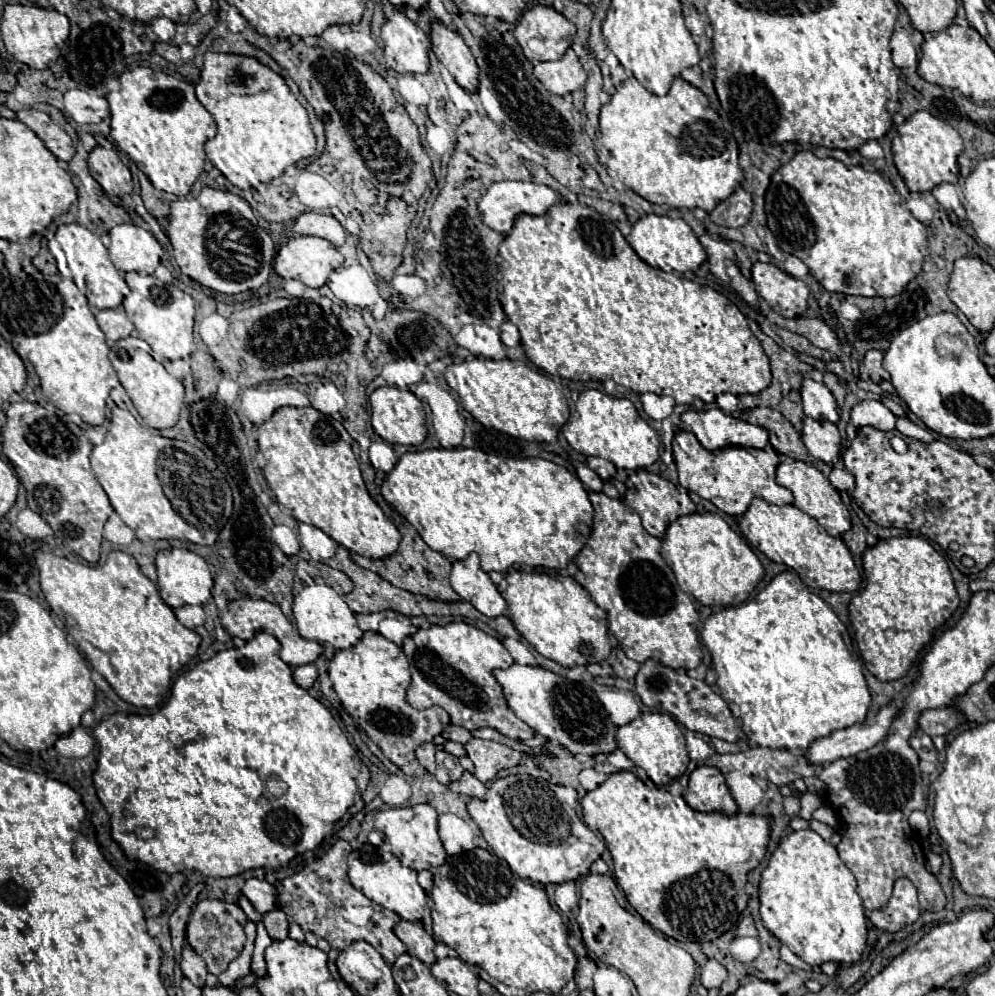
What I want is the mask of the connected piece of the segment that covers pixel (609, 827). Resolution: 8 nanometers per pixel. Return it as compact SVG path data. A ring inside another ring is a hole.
M615 772L581 800L583 820L605 838L613 856L613 874L617 886L623 888L629 904L655 930L679 942L707 942L731 930L739 914L747 906L747 872L753 870L765 856L769 842L769 818L755 814L721 814L697 812L677 800L663 788L645 786L633 772Z

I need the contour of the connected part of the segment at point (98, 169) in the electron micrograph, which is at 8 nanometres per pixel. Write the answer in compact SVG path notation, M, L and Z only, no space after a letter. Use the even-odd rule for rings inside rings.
M95 146L87 158L91 176L101 184L109 196L125 196L133 190L129 168L119 160L115 150Z

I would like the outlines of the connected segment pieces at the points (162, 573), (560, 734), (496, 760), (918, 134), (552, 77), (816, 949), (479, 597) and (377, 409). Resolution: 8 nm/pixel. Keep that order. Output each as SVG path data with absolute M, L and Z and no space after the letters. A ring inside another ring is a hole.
M167 548L157 552L157 576L159 576L159 594L171 608L181 608L185 604L205 604L211 598L211 588L214 580L209 564L197 556L195 552L189 552L187 548Z
M513 664L505 670L495 670L493 674L503 686L503 694L515 716L529 724L543 738L561 744L571 754L597 756L617 750L617 726L611 722L603 704L587 684L571 682L569 678L557 676L545 668L521 664Z
M483 740L467 742L465 750L467 750L467 756L471 758L471 762L475 764L475 776L481 782L489 782L499 770L519 764L525 756L499 742L483 742Z
M915 112L897 128L891 148L895 166L911 192L929 192L941 182L955 184L959 180L957 156L963 152L963 138L946 120L929 112Z
M569 48L555 62L539 62L535 64L535 78L551 92L551 94L569 94L581 90L585 86L587 74L577 58L577 54Z
M811 828L791 832L779 842L775 852L771 854L767 868L761 872L759 900L761 900L763 926L809 966L819 966L823 962L853 964L861 958L867 942L867 924L865 924L867 920L863 902L857 894L855 876L841 862L837 848L827 840L823 840Z
M469 554L465 560L453 562L449 582L465 602L473 604L489 618L501 616L507 610L507 602L499 594L497 586L491 582L489 574L481 570L477 554Z
M381 386L371 396L371 424L375 434L379 434L389 444L405 444L405 446L419 446L427 438L427 426L425 426L425 408L421 400L409 392L399 390L393 386Z

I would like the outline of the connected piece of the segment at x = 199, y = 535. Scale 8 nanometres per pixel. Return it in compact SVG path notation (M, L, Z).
M113 408L111 428L101 446L91 452L93 472L107 492L111 506L121 516L121 520L133 528L141 542L177 538L189 540L193 544L211 546L215 542L215 532L199 532L195 526L187 524L173 508L169 498L163 494L161 482L157 478L157 456L161 446L160 431L139 424L129 410Z

